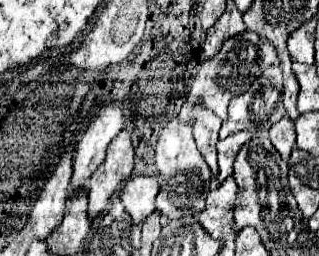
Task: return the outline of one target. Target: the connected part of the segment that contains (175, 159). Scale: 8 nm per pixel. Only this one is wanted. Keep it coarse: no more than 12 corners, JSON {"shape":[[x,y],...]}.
{"shape":[[171,119],[157,141],[165,177],[155,209],[167,219],[199,213],[211,171],[191,123]]}

